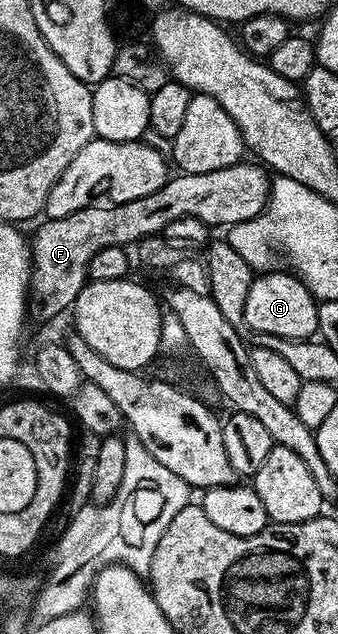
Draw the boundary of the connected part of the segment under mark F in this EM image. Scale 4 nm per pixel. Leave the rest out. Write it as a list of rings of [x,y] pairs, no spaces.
[[[241,162],[234,166],[226,166],[222,170],[210,170],[206,174],[176,174],[169,178],[154,194],[146,194],[146,198],[134,198],[134,202],[122,202],[106,208],[87,208],[74,214],[66,214],[66,218],[45,219],[44,225],[30,236],[32,249],[32,279],[30,281],[30,312],[40,320],[48,320],[59,314],[63,308],[71,309],[76,303],[78,294],[83,290],[88,275],[88,263],[98,254],[98,250],[106,250],[106,246],[132,246],[148,236],[163,233],[164,228],[178,219],[200,219],[207,226],[224,224],[231,226],[253,220],[268,206],[268,190],[270,176],[259,163]]]

